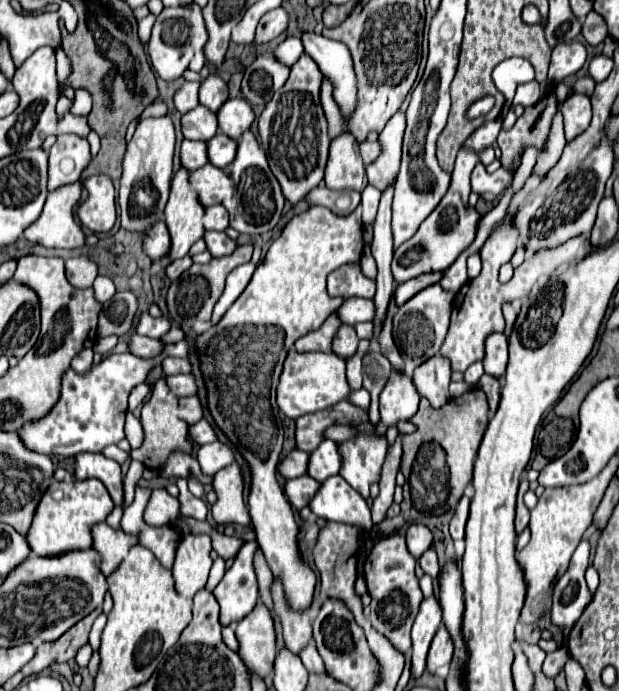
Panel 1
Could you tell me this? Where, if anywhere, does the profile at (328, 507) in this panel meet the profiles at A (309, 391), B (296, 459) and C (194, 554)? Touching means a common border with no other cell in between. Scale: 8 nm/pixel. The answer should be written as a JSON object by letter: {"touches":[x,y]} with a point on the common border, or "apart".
{"A":"apart","B":"apart","C":"apart"}

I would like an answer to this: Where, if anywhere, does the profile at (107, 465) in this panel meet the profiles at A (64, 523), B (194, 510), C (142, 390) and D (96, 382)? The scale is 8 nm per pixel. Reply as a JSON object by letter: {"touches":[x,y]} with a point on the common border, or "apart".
{"A":{"touches":[102,483]},"B":"apart","C":"apart","D":{"touches":[87,451]}}

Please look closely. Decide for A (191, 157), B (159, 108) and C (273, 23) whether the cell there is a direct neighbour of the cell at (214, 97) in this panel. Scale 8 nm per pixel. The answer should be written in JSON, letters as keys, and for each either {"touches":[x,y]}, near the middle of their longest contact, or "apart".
{"A":"apart","B":"apart","C":"apart"}

